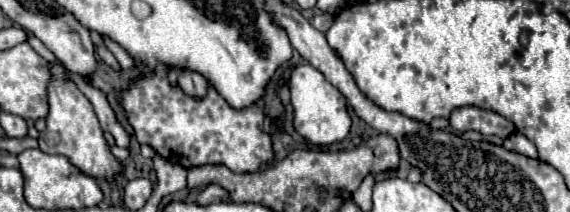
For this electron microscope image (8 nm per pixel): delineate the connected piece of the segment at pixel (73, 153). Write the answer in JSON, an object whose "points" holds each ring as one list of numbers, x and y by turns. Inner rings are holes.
{"points":[[50,63,50,83,48,83,48,117,46,117,46,129,40,133,40,149,44,153,58,153,68,157,80,171,92,177,106,177,114,179,120,173,120,163,112,153,108,151,108,143,102,135,102,129,98,125,98,117,92,109,92,103,84,97,84,93,76,87,76,83,70,79,66,69,60,63],[50,133,56,133,60,137,60,143,48,143,46,137]]}

